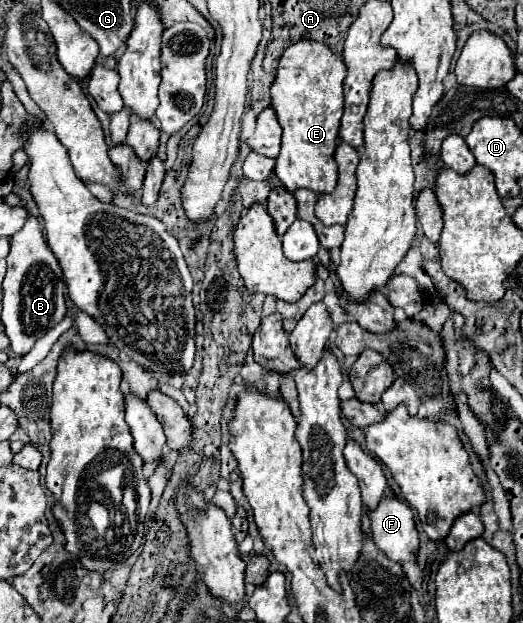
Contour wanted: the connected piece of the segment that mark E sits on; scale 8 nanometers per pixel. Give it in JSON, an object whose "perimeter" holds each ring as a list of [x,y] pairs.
{"perimeter":[[[299,40],[297,44],[289,46],[279,60],[277,76],[271,86],[271,98],[273,108],[277,112],[277,118],[283,126],[283,140],[281,140],[281,154],[277,156],[275,174],[283,182],[283,186],[289,192],[295,192],[299,188],[313,190],[317,194],[329,194],[337,186],[337,162],[333,158],[339,138],[339,124],[343,116],[343,80],[347,76],[347,68],[339,54],[333,54],[327,44],[323,42],[311,42],[311,40]]]}

